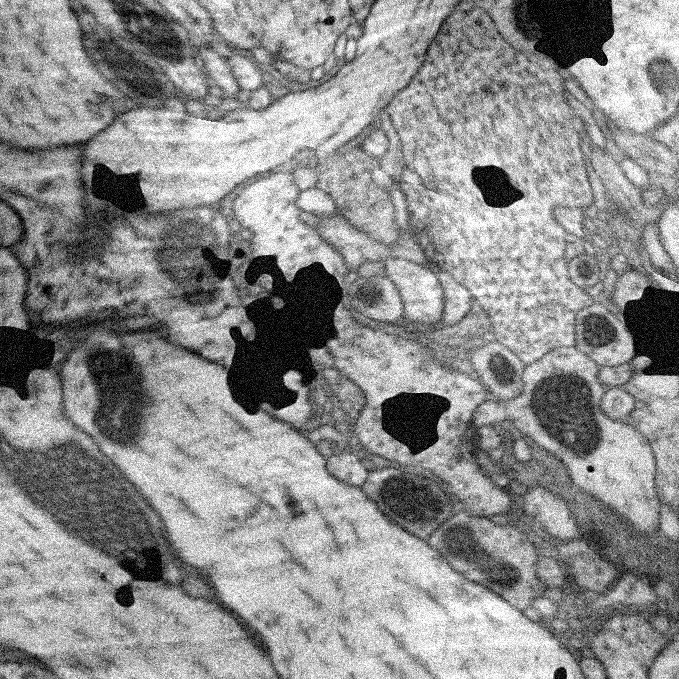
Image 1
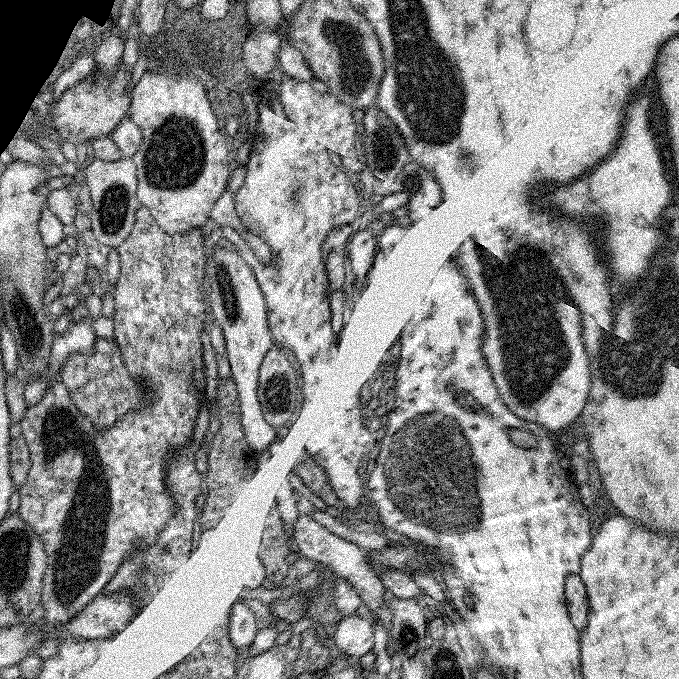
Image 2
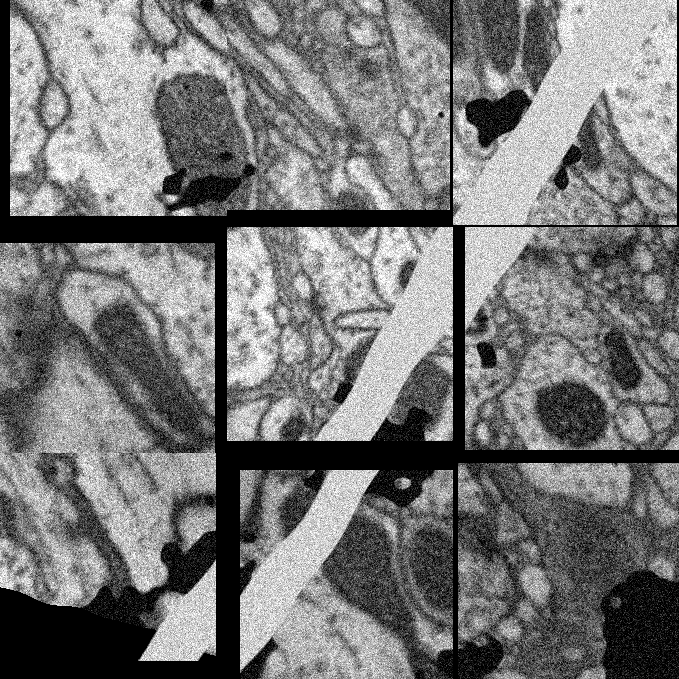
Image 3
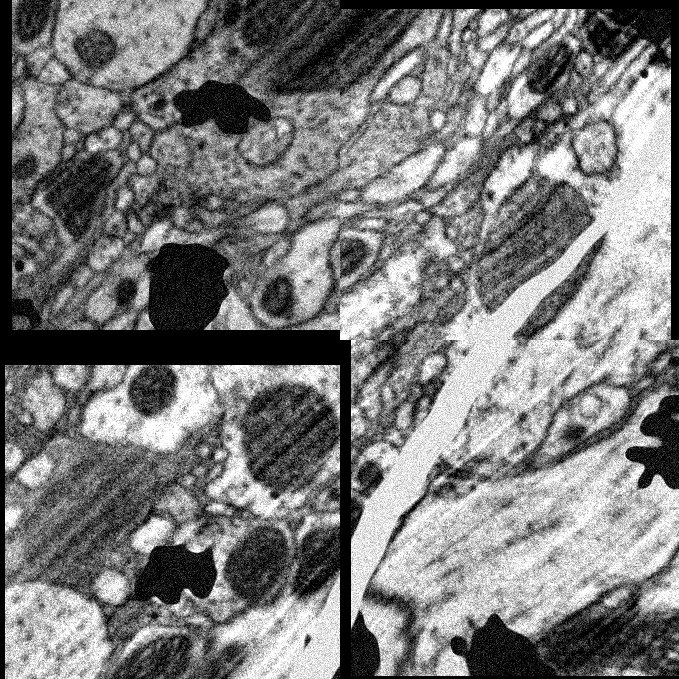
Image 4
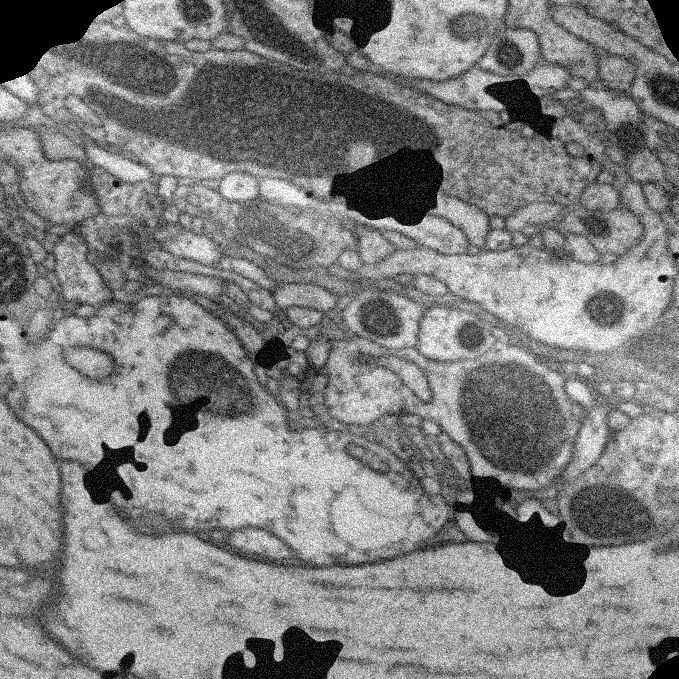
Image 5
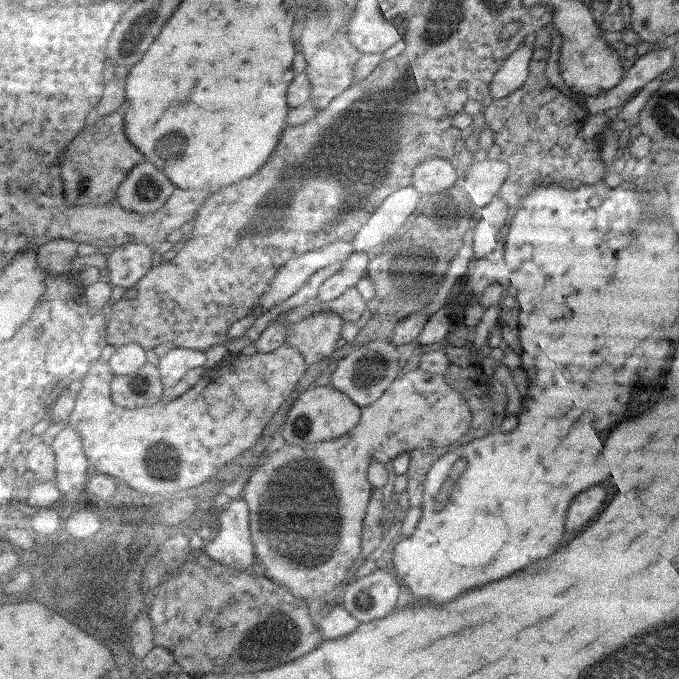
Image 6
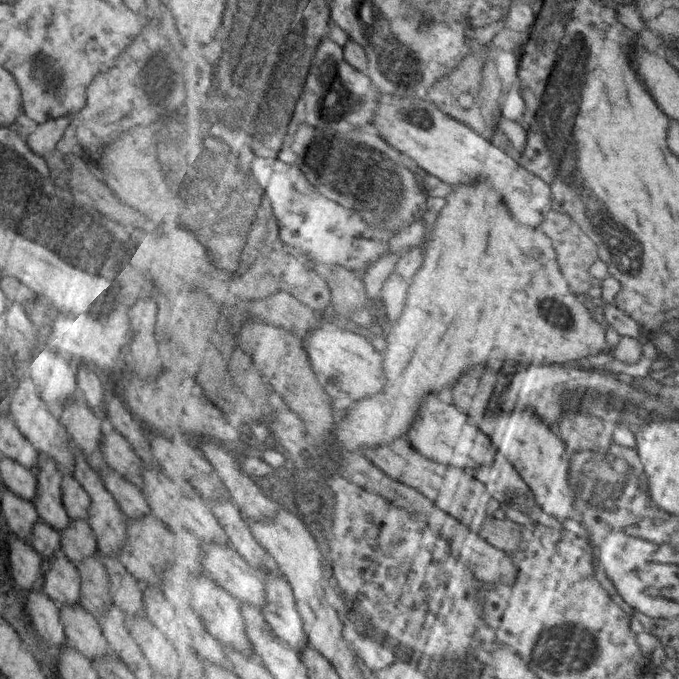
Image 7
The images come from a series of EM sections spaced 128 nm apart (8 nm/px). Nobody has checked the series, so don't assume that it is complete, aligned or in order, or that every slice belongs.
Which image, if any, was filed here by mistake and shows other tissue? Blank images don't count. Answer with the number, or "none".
7

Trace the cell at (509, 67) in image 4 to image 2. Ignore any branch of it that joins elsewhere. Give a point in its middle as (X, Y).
(356, 631)

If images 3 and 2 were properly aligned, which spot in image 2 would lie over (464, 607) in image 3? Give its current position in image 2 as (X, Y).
(330, 12)

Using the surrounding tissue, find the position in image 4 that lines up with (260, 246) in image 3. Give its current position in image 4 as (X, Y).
(454, 318)

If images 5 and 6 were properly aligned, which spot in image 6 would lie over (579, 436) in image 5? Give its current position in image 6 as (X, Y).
(250, 558)

